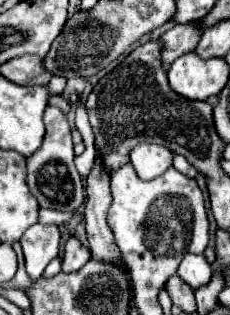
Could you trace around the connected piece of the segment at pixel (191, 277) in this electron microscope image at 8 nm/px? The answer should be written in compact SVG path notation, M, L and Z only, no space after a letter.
M186 254L180 268L178 268L178 276L190 284L194 290L208 284L210 278L212 278L214 270L212 270L212 264L204 258L204 254Z

